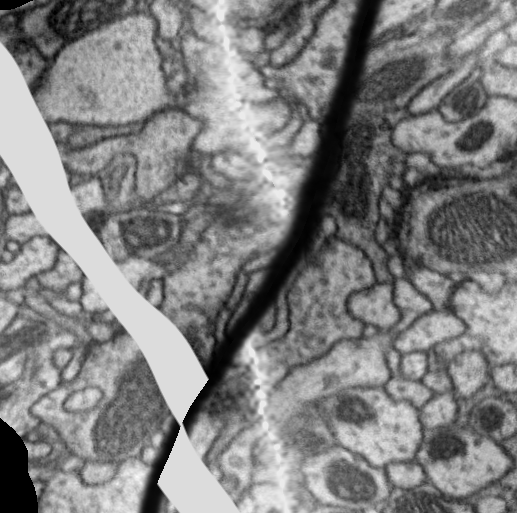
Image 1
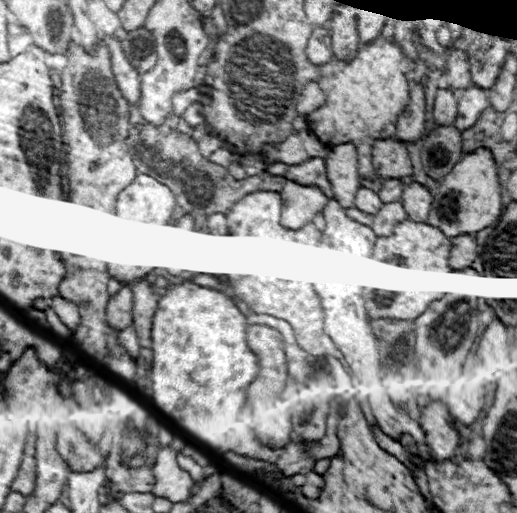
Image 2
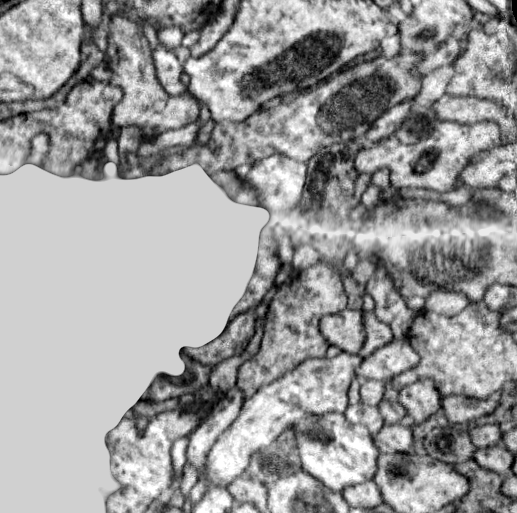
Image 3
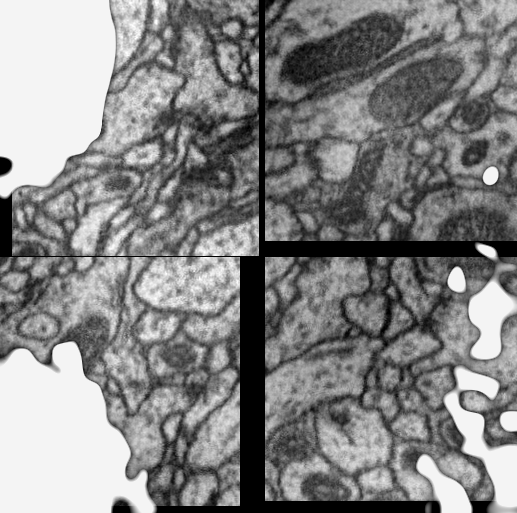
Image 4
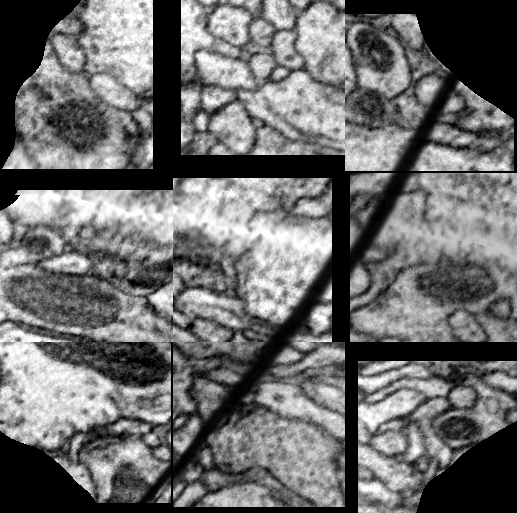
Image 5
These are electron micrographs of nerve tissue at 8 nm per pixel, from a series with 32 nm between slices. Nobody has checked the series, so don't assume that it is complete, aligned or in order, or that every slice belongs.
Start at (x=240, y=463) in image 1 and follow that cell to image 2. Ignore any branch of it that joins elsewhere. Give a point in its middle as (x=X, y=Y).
(x=392, y=422)

